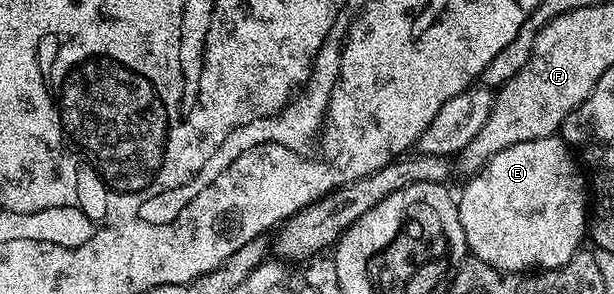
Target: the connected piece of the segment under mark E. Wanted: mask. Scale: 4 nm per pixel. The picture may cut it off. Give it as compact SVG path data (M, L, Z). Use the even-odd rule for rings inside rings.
M557 135L523 141L495 153L495 157L491 157L480 172L470 178L473 180L462 189L461 195L459 191L457 199L465 246L472 258L510 273L567 265L582 246L581 238L584 240L587 235L587 183L583 175L581 180L580 174L574 152Z

